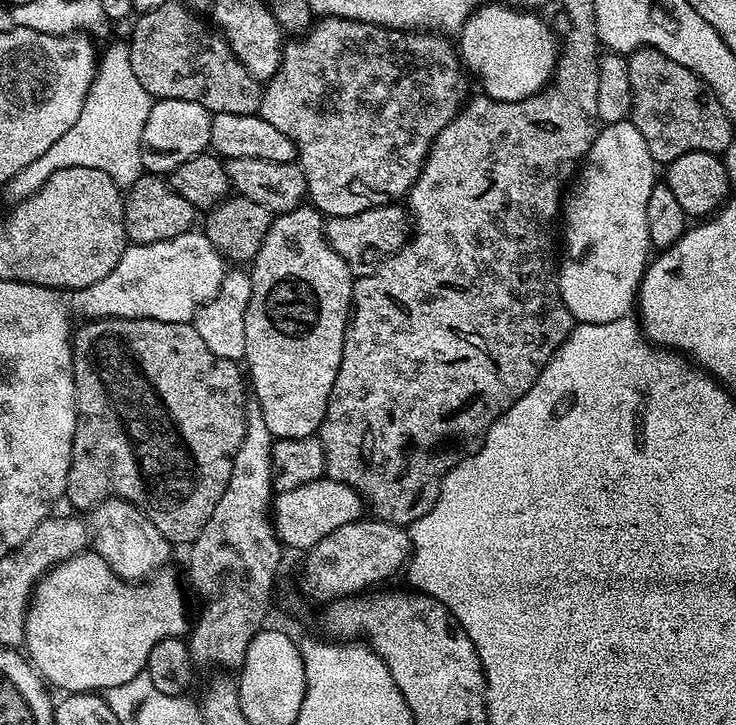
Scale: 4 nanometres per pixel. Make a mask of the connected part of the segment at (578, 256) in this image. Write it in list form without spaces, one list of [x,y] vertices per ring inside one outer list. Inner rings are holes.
[[[628,120],[605,124],[597,132],[587,156],[579,165],[578,175],[571,185],[572,193],[570,188],[562,200],[564,244],[562,240],[558,279],[560,297],[570,310],[573,321],[581,324],[605,324],[621,320],[633,311],[640,283],[650,263],[648,252],[650,253],[652,243],[646,230],[646,202],[650,198],[650,190],[658,182],[656,171],[658,165],[650,150],[646,150],[646,138],[642,138],[642,134],[638,134],[638,130]]]

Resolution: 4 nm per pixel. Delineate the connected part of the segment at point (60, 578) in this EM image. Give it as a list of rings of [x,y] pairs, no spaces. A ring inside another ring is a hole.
[[[85,550],[77,556],[71,556],[69,560],[61,560],[50,569],[50,571],[36,583],[32,589],[32,599],[28,601],[28,612],[24,616],[24,642],[23,647],[26,651],[27,659],[33,668],[40,673],[41,677],[53,689],[61,688],[61,693],[71,694],[74,692],[94,692],[107,690],[114,686],[122,686],[122,682],[130,682],[130,678],[141,675],[146,669],[146,658],[150,658],[150,650],[154,650],[157,642],[162,642],[162,638],[183,637],[190,628],[190,616],[184,613],[184,596],[180,593],[180,588],[176,585],[176,576],[169,570],[161,570],[152,573],[143,582],[129,582],[120,579],[112,571],[110,565],[103,560],[94,550]]]

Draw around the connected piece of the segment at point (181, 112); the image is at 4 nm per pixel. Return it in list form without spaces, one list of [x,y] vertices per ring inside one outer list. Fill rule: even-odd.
[[[182,98],[156,100],[142,129],[141,156],[143,171],[148,174],[171,174],[190,158],[200,155],[210,145],[210,122],[213,113],[198,102],[182,102]]]

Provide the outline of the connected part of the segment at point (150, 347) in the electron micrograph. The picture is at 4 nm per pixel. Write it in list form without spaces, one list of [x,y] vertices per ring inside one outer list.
[[[92,318],[84,325],[77,327],[72,333],[72,369],[74,370],[74,386],[76,387],[76,425],[72,439],[72,457],[70,470],[66,478],[64,496],[76,508],[91,510],[103,500],[119,498],[136,505],[147,516],[154,526],[158,526],[158,534],[162,534],[173,546],[191,546],[202,534],[202,526],[210,522],[210,514],[214,514],[214,506],[226,494],[226,486],[230,482],[230,470],[234,470],[234,456],[242,446],[246,434],[246,376],[241,365],[234,360],[218,358],[206,342],[198,334],[195,323],[158,322],[157,320],[131,320],[130,318]]]

